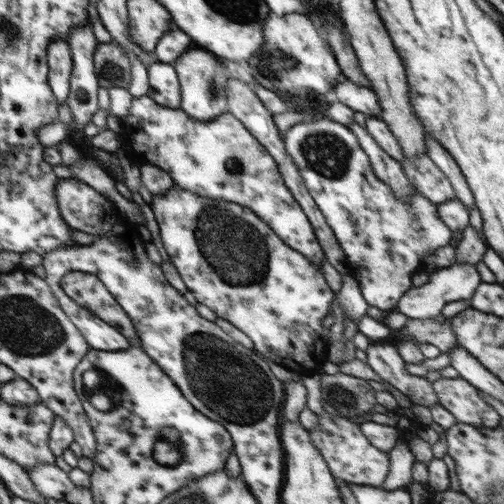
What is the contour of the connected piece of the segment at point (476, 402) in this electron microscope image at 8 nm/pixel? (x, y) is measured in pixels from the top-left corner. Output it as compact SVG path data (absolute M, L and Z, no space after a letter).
M462 377L440 378L433 382L439 404L451 412L458 423L496 428L501 416L482 397L469 381Z

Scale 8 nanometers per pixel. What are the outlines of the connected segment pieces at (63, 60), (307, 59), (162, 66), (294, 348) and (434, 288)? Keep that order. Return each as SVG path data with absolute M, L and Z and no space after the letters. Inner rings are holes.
M55 38L47 50L50 89L58 103L66 103L69 96L73 58L69 44L62 38Z
M269 11L268 18L263 23L263 35L265 36L265 40L263 40L265 42L264 52L274 54L276 50L280 50L282 54L294 58L296 62L308 64L308 68L316 68L318 72L322 72L324 80L330 82L331 85L336 85L336 82L342 79L343 72L341 71L341 66L337 63L330 45L313 18L296 12L286 16L278 16Z
M158 61L147 67L147 73L147 96L160 106L179 109L180 84L173 65Z
M174 185L168 192L154 194L151 208L160 231L162 244L168 253L170 262L178 269L181 279L185 282L187 289L193 292L198 303L209 306L217 316L223 318L247 334L254 343L255 352L264 359L268 359L286 370L292 370L301 375L314 374L320 370L325 362L329 362L331 349L330 330L322 327L322 319L331 312L330 308L335 298L335 293L330 289L320 267L312 264L302 253L290 248L276 233L270 229L254 212L245 206L233 202L222 202L222 200L210 200L210 198L194 194Z
M457 262L452 266L437 269L434 273L431 273L426 284L409 288L406 294L402 295L402 298L398 301L395 310L402 312L402 314L411 319L433 319L441 314L442 309L448 302L471 299L480 283L482 283L482 279L477 265Z

